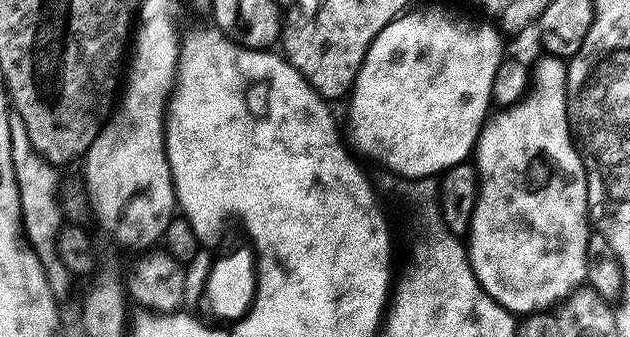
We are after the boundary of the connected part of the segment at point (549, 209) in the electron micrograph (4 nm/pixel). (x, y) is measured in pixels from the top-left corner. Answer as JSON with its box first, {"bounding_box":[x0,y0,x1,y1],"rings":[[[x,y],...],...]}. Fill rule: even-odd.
{"bounding_box":[466,54,589,314],"rings":[[[543,54],[540,55],[540,57],[540,60],[535,64],[535,68],[533,64],[533,87],[530,89],[530,92],[519,101],[519,110],[511,106],[515,112],[515,114],[511,114],[511,116],[505,115],[502,110],[496,111],[494,115],[484,123],[483,129],[479,132],[479,142],[475,145],[473,153],[473,163],[479,174],[479,201],[477,202],[477,206],[473,212],[473,218],[471,219],[469,229],[471,244],[469,240],[469,243],[466,245],[467,256],[471,259],[471,269],[477,278],[477,282],[481,282],[485,294],[489,294],[489,298],[493,298],[502,308],[506,308],[507,311],[512,314],[520,314],[519,312],[523,312],[522,314],[534,314],[550,309],[552,306],[566,300],[567,297],[570,296],[572,292],[576,291],[587,279],[587,238],[589,235],[589,227],[587,228],[587,171],[589,168],[586,163],[577,164],[578,156],[569,156],[567,150],[574,150],[574,148],[569,148],[567,144],[561,144],[561,136],[573,134],[571,124],[567,120],[567,64],[557,56]],[[529,120],[557,120],[557,122],[559,122],[559,124],[557,124],[559,130],[553,132],[555,136],[549,140],[549,144],[545,142],[545,146],[543,146],[545,150],[543,150],[543,152],[547,152],[555,162],[559,162],[559,166],[561,166],[561,170],[563,170],[561,176],[565,174],[565,182],[567,182],[567,184],[515,184],[515,172],[507,172],[507,168],[509,168],[509,166],[507,166],[507,164],[509,164],[509,162],[507,162],[507,158],[509,158],[509,148],[513,150],[513,144],[517,142],[517,140],[513,140],[513,136],[517,136],[517,138],[521,136],[521,138],[523,138],[521,142],[527,144],[527,140],[529,140],[529,132],[527,132],[527,130],[529,130]]]}

